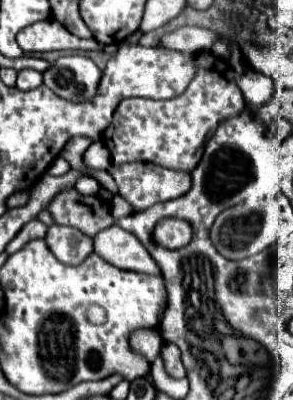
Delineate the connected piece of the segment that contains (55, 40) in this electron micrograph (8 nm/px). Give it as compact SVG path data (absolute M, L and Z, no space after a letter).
M42 19L18 33L18 45L24 53L42 53L54 49L74 49L74 51L92 51L102 45L96 39L74 37L64 25L56 19Z

